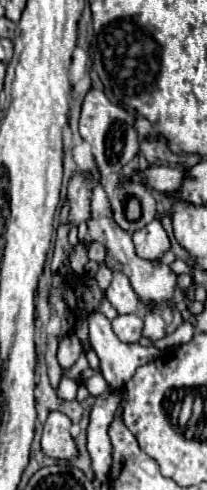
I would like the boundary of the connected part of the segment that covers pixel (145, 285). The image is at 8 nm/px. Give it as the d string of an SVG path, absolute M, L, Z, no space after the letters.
M100 185L94 187L94 193L92 193L92 217L88 219L88 233L90 233L90 237L94 241L106 245L106 265L112 267L112 269L120 269L120 271L124 271L130 277L130 283L132 283L132 287L134 287L134 291L136 291L136 295L140 297L142 303L146 303L148 307L152 307L152 305L170 301L174 297L174 289L178 287L178 283L176 283L178 275L166 263L146 261L146 259L140 259L136 255L134 245L130 241L130 235L126 231L122 231L114 223L112 213L110 213L108 195L106 195L106 191Z

